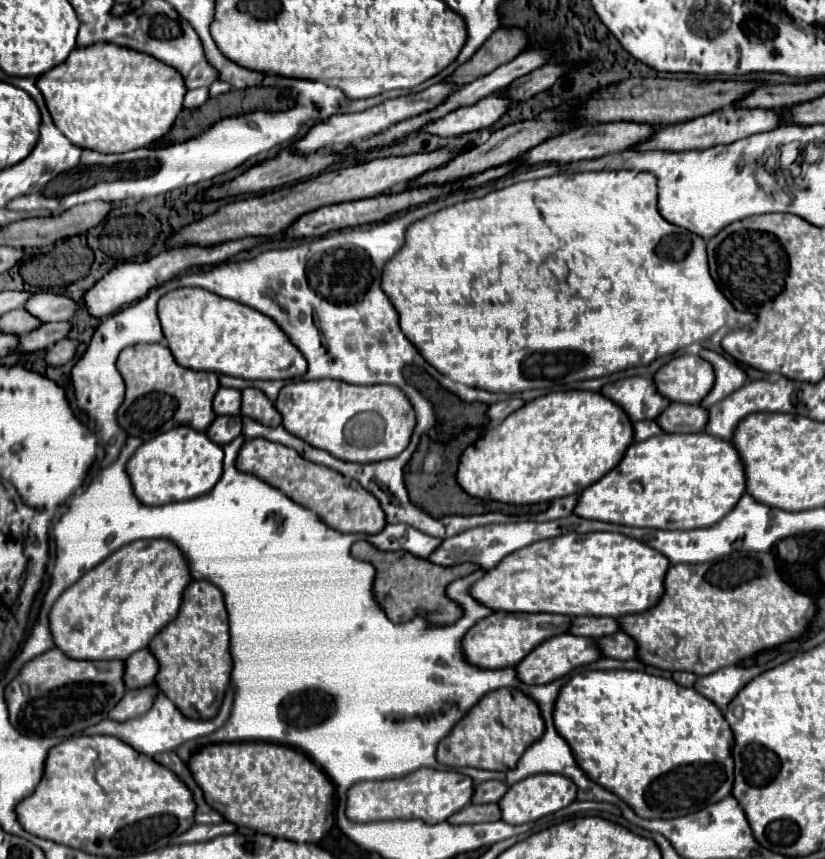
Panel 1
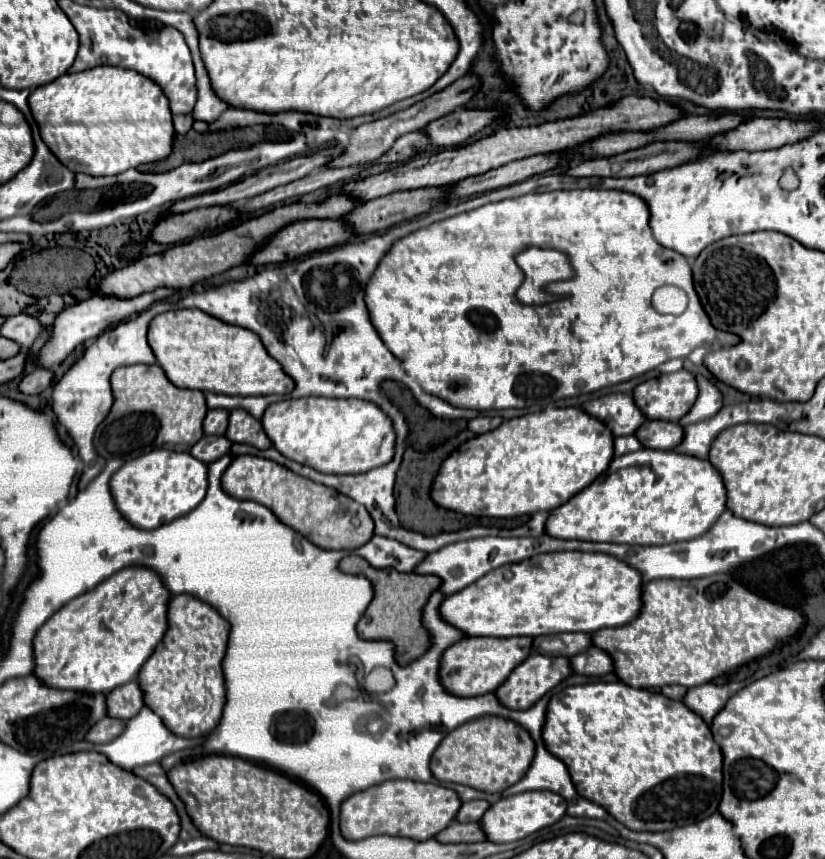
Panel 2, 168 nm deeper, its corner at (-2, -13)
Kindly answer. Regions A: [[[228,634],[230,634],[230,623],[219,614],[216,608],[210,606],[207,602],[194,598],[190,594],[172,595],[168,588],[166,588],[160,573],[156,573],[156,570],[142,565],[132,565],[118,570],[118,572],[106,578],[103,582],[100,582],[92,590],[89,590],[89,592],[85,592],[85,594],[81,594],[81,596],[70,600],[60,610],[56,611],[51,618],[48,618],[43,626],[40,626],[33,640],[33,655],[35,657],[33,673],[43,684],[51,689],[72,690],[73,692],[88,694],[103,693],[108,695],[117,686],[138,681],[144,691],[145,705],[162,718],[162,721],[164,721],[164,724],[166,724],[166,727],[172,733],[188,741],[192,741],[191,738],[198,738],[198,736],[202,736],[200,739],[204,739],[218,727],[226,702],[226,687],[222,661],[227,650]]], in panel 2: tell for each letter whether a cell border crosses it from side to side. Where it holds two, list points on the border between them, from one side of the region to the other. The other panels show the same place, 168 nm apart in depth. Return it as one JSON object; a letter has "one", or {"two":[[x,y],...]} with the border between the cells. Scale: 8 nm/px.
{"A":{"two":[[173,595],[165,607],[168,627],[152,653],[139,668],[136,676],[137,680]]}}

